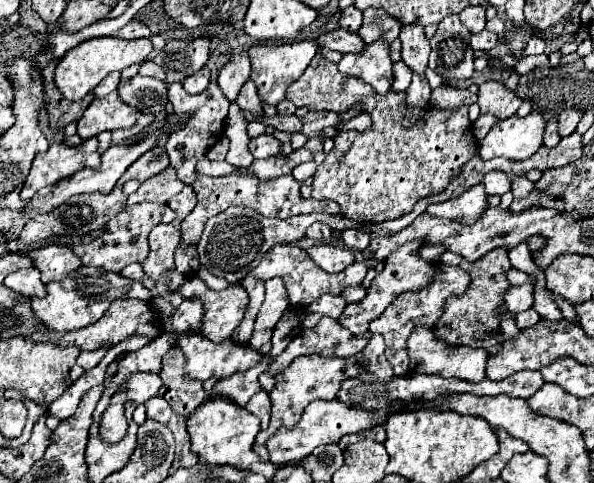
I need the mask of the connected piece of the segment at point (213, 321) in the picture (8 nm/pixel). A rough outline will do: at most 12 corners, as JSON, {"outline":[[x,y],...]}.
{"outline":[[197,274],[179,294],[203,302],[197,332],[211,342],[231,338],[249,302],[241,284],[217,292]]}

